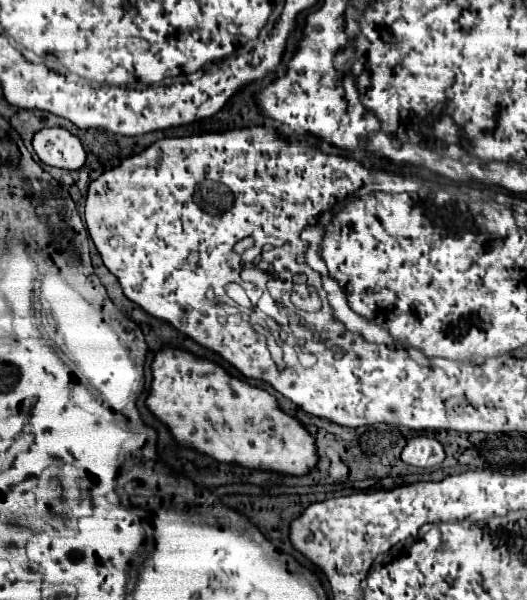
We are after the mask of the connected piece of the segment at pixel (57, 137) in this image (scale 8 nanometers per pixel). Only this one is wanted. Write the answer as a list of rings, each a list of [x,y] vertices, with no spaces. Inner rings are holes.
[[[61,127],[41,129],[33,137],[33,149],[45,165],[53,165],[69,171],[81,169],[87,161],[87,153],[79,137]]]

